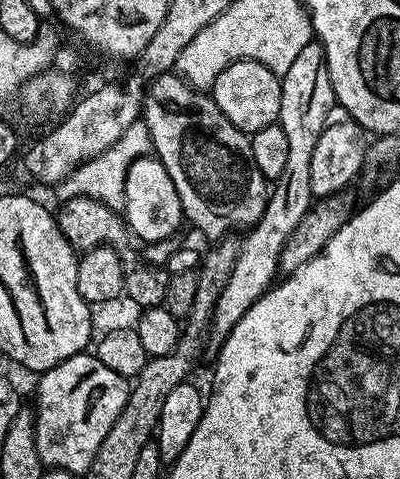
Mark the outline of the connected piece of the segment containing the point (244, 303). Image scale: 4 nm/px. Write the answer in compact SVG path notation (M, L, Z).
M316 39L309 41L307 47L303 47L303 51L299 51L295 63L291 63L291 67L287 67L287 71L280 74L280 80L282 105L279 123L287 134L287 167L283 171L283 175L278 177L272 186L269 202L265 204L263 215L258 219L256 225L244 234L245 239L243 238L240 242L238 257L235 259L230 277L226 279L226 285L215 303L213 320L209 322L207 334L208 348L213 348L213 351L220 350L221 344L231 335L231 331L237 326L239 319L243 319L245 312L255 304L256 301L253 300L253 297L258 300L273 288L281 267L283 247L289 236L295 231L295 227L299 227L303 215L307 215L307 211L312 209L315 204L315 198L311 191L311 154L315 152L315 143L319 143L319 135L323 135L326 125L330 124L329 112L335 109L337 99L335 91L331 87L331 75L321 42Z

